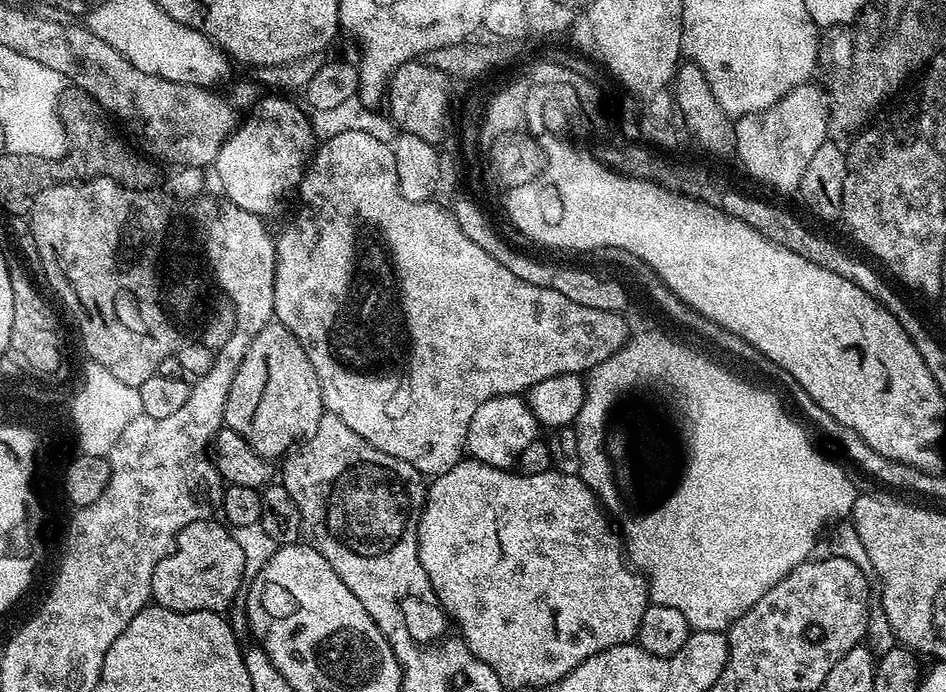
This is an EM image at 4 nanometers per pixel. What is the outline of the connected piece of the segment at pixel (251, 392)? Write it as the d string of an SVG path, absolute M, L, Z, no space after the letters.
M279 322L268 324L257 334L254 342L250 342L250 350L246 350L246 358L242 358L238 374L234 374L234 382L226 398L225 425L233 428L250 447L258 450L258 454L275 461L276 456L283 457L305 438L312 436L314 430L318 430L318 422L324 417L325 411L318 374L314 374L314 366L310 366L306 350L302 350L298 338L294 338L294 334L285 324Z

